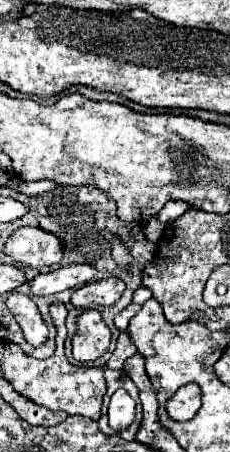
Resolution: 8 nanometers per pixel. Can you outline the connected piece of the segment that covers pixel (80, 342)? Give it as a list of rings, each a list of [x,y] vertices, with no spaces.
[[[89,310],[79,320],[79,332],[73,336],[73,358],[81,364],[101,358],[109,350],[111,330],[97,310]]]

